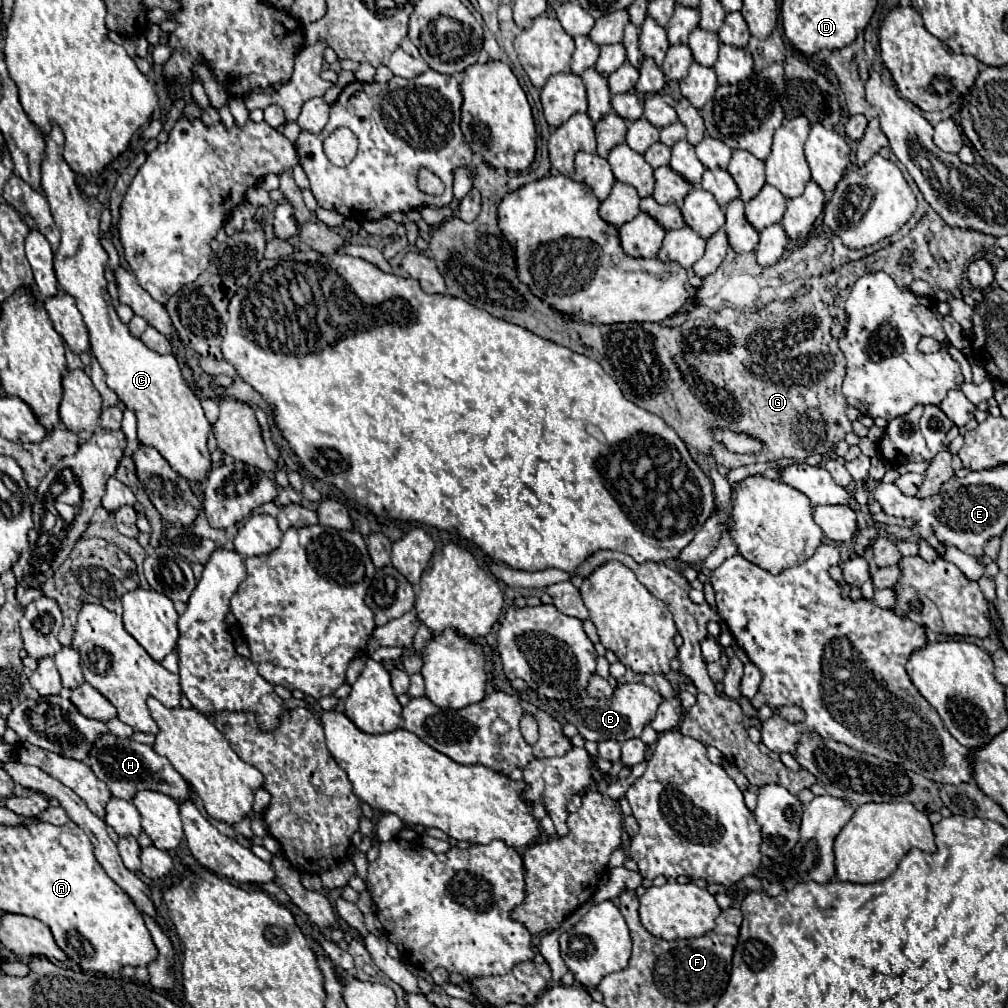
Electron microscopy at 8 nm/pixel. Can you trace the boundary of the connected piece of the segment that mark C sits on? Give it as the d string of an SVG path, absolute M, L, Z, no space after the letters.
M53 126L51 134L45 138L47 156L41 164L41 186L43 186L43 192L49 200L55 224L61 230L61 246L55 252L55 272L57 272L59 286L63 286L63 290L77 300L77 308L81 310L83 320L85 320L89 334L91 334L91 350L93 350L95 358L99 360L99 364L107 376L107 386L119 396L119 400L127 408L135 410L139 442L145 446L157 448L161 452L161 456L169 462L169 466L179 476L187 478L189 482L199 484L207 478L207 472L211 468L211 452L207 448L207 434L211 432L211 424L207 422L197 396L187 386L187 382L179 370L177 358L173 354L167 354L167 356L155 354L139 338L131 336L129 328L117 318L115 308L111 306L111 298L107 294L107 280L105 280L105 268L107 268L109 258L107 258L107 252L99 244L99 218L101 218L103 206L99 204L99 200L87 198L79 190L79 186L75 182L75 172L69 168L69 164L61 156L63 154L63 140L65 138L63 138L61 130L57 126Z

